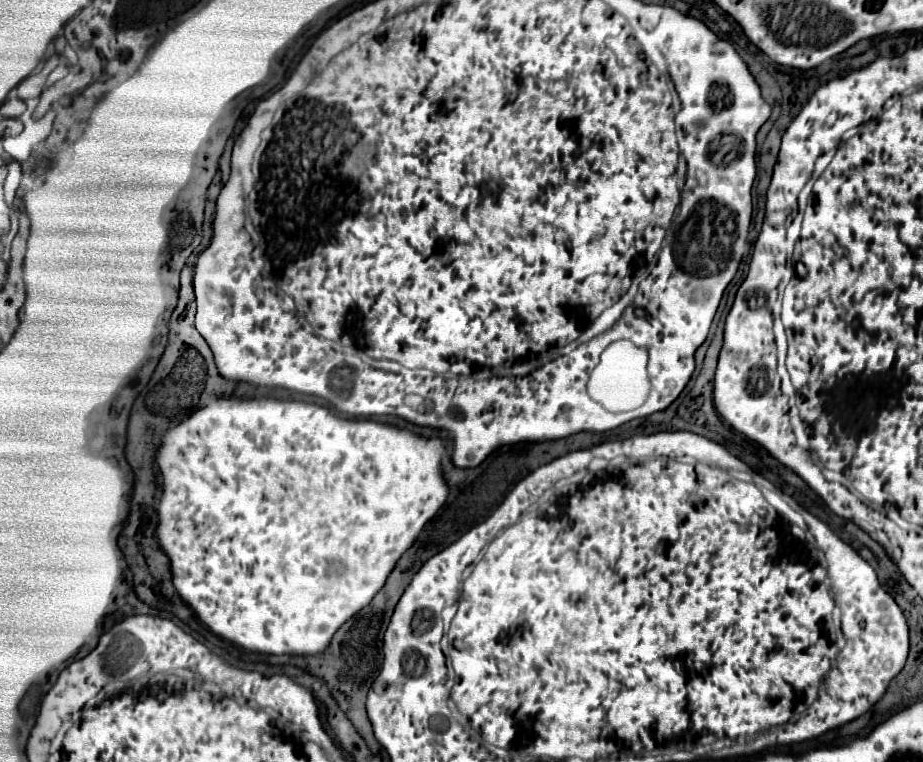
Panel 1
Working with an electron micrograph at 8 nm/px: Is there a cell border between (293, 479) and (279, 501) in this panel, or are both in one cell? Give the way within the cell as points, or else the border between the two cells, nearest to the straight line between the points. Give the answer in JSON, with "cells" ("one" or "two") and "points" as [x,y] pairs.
{"cells":"one","points":[[275,486]]}

